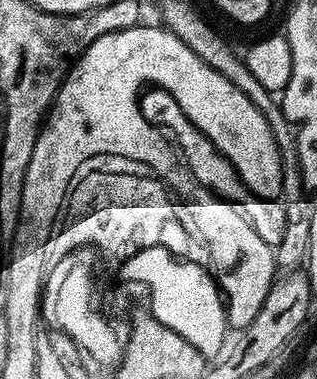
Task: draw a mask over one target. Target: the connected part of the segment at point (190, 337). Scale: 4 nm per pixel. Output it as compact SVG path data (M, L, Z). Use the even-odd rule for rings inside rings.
M152 248L138 255L138 258L122 262L120 268L122 280L137 282L145 289L148 287L153 299L150 311L152 318L185 337L201 353L204 362L211 363L220 355L229 332L229 315L220 288L204 264L180 264L166 250Z

